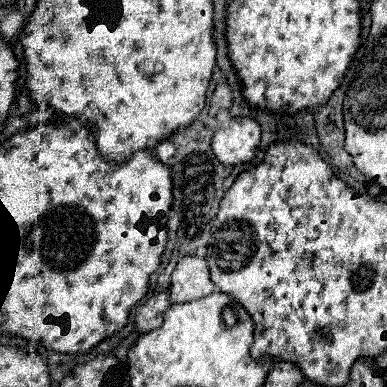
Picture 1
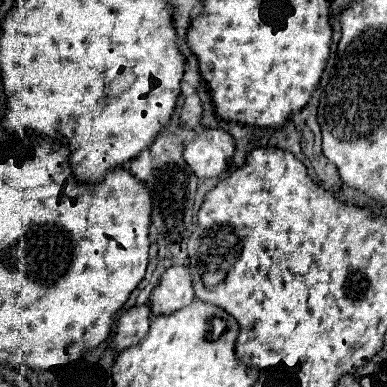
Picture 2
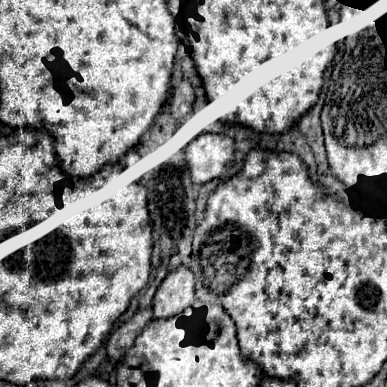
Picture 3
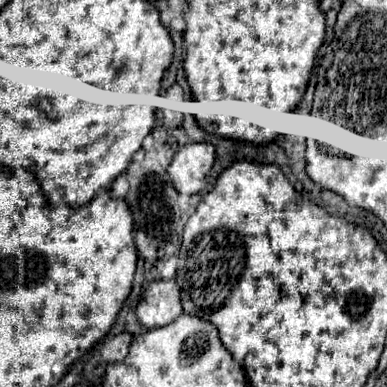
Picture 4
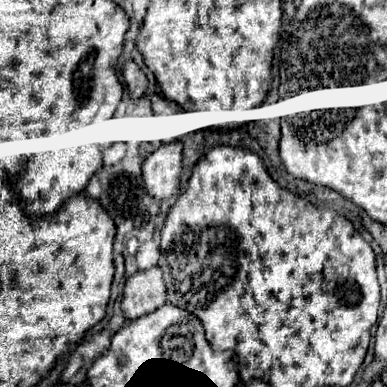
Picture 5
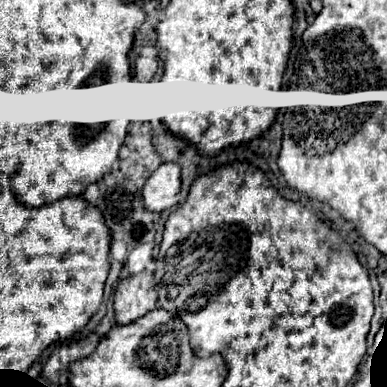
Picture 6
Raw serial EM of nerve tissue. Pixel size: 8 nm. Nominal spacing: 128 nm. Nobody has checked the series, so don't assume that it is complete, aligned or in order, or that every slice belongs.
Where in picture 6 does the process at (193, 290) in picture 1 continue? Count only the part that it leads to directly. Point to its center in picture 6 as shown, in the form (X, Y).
(137, 295)

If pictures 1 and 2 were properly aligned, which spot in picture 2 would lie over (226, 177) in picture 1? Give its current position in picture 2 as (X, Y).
(208, 184)

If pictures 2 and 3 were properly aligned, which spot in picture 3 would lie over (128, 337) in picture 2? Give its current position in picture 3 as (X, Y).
(136, 338)

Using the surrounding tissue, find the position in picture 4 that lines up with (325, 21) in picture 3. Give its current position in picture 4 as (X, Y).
(326, 19)

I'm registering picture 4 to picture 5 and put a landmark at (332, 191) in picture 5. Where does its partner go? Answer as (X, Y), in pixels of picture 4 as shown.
(349, 205)

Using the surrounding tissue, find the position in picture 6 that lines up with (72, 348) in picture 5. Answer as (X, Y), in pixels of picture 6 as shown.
(64, 342)

